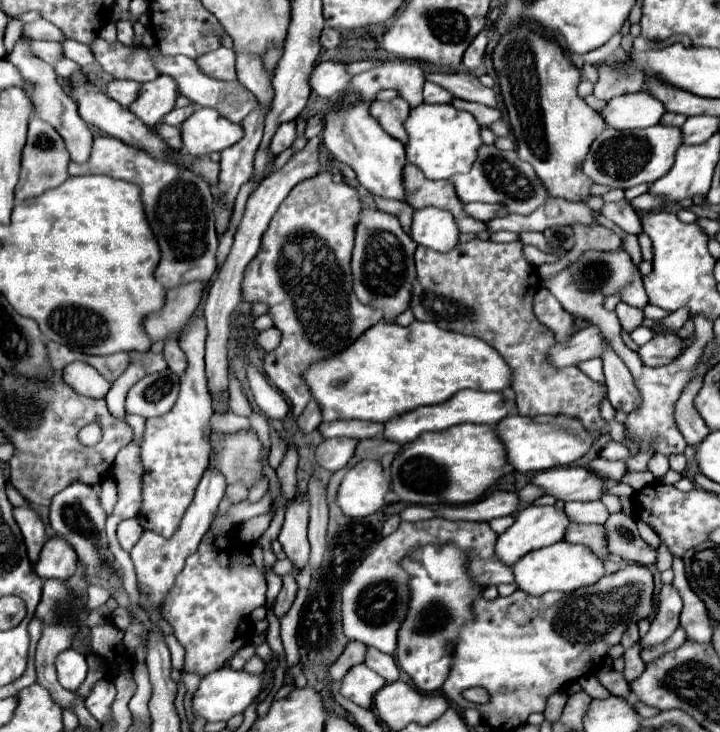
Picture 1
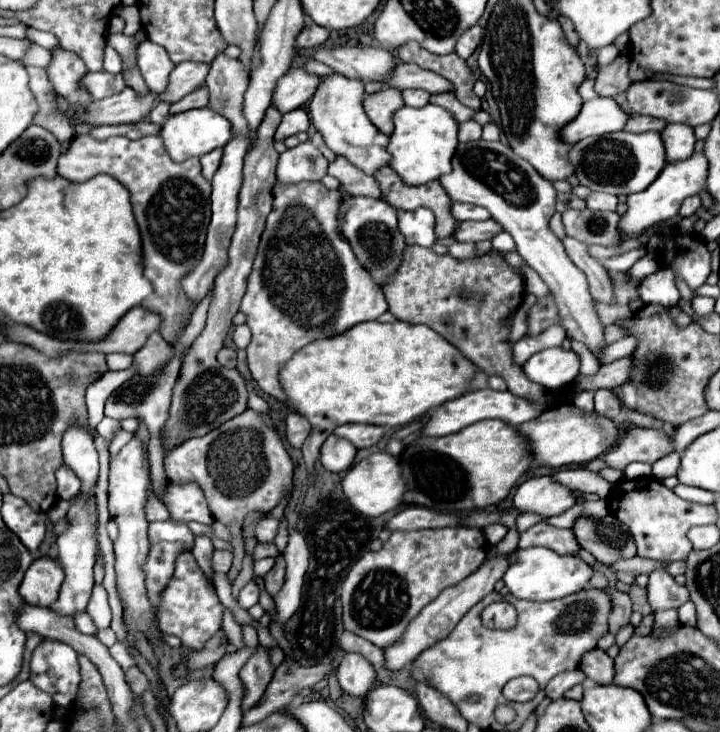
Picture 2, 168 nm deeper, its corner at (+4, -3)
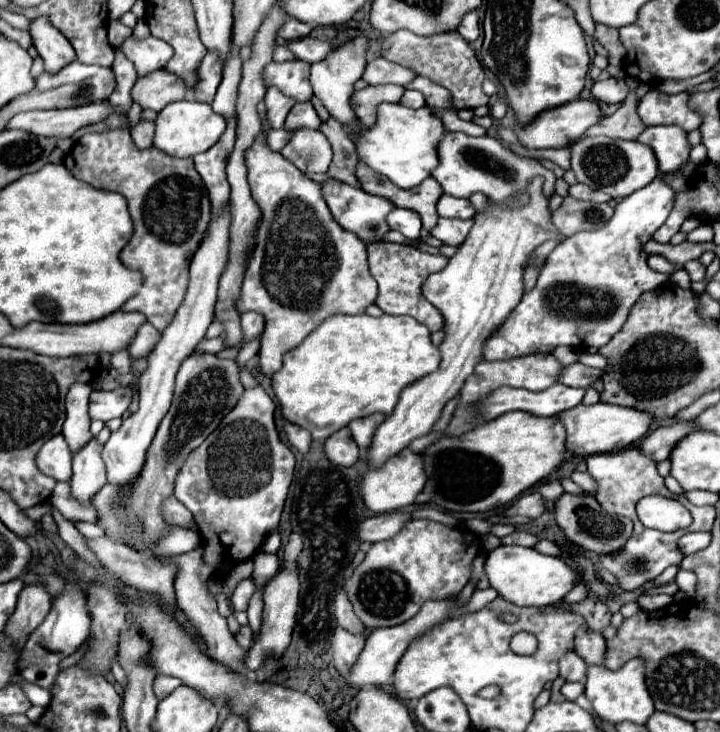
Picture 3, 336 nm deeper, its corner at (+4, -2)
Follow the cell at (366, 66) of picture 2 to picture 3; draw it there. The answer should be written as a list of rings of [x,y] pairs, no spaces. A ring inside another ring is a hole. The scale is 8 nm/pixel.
[[[306,36],[306,38],[300,38],[296,42],[288,42],[286,48],[300,60],[308,62],[308,64],[314,64],[314,62],[320,62],[328,56],[328,52],[334,48],[330,46],[328,42],[322,42],[322,40],[316,40],[312,36]]]

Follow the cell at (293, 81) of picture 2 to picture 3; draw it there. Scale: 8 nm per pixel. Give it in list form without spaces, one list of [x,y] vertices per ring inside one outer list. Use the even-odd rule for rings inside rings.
[[[270,88],[266,92],[266,122],[270,128],[282,128],[284,126],[284,120],[294,104],[292,98],[284,96],[280,90],[276,88]]]

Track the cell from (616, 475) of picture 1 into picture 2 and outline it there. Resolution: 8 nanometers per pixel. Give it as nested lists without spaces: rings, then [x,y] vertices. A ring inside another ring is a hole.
[[[566,469],[566,471],[554,473],[552,477],[556,477],[556,481],[560,481],[566,487],[570,487],[572,491],[596,493],[602,499],[610,497],[612,487],[614,487],[600,473],[594,473],[594,471],[588,471],[588,469]]]

